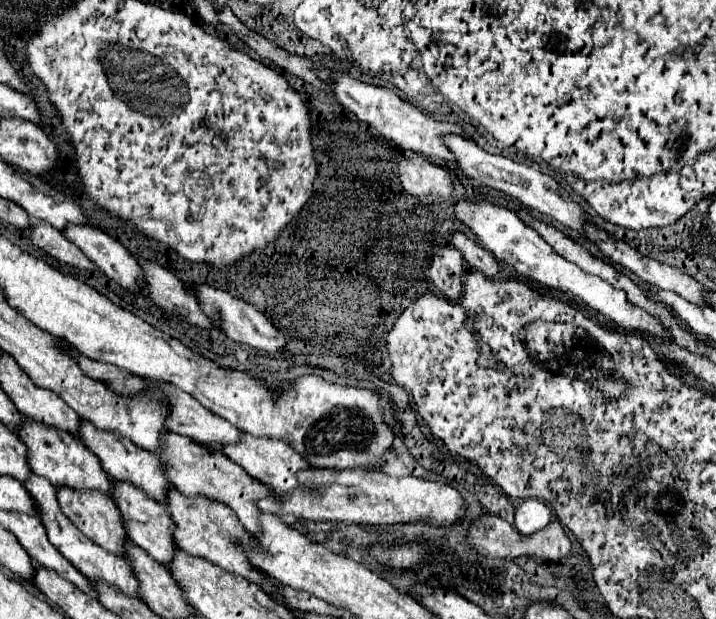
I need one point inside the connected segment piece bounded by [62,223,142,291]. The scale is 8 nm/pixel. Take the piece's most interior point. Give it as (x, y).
(105, 252)

